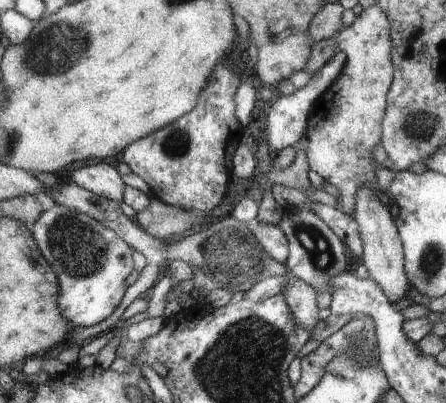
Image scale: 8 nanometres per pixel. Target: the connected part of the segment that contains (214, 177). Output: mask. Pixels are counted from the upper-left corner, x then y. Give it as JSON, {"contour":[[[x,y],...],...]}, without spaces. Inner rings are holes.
{"contour":[[[218,65],[193,111],[124,150],[123,162],[150,186],[153,197],[184,210],[207,212],[224,200],[230,184],[232,157],[244,133],[236,114],[234,94],[238,86],[240,78],[224,65]]]}

